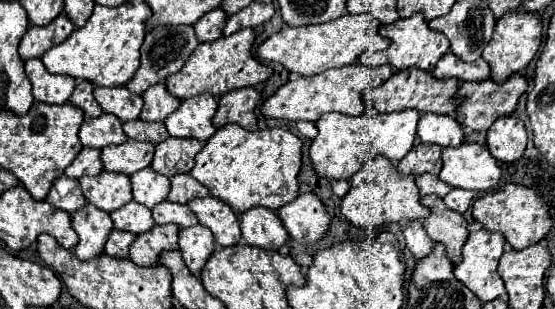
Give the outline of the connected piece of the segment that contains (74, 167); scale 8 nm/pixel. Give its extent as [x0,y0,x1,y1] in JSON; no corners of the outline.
[65,147,103,179]

